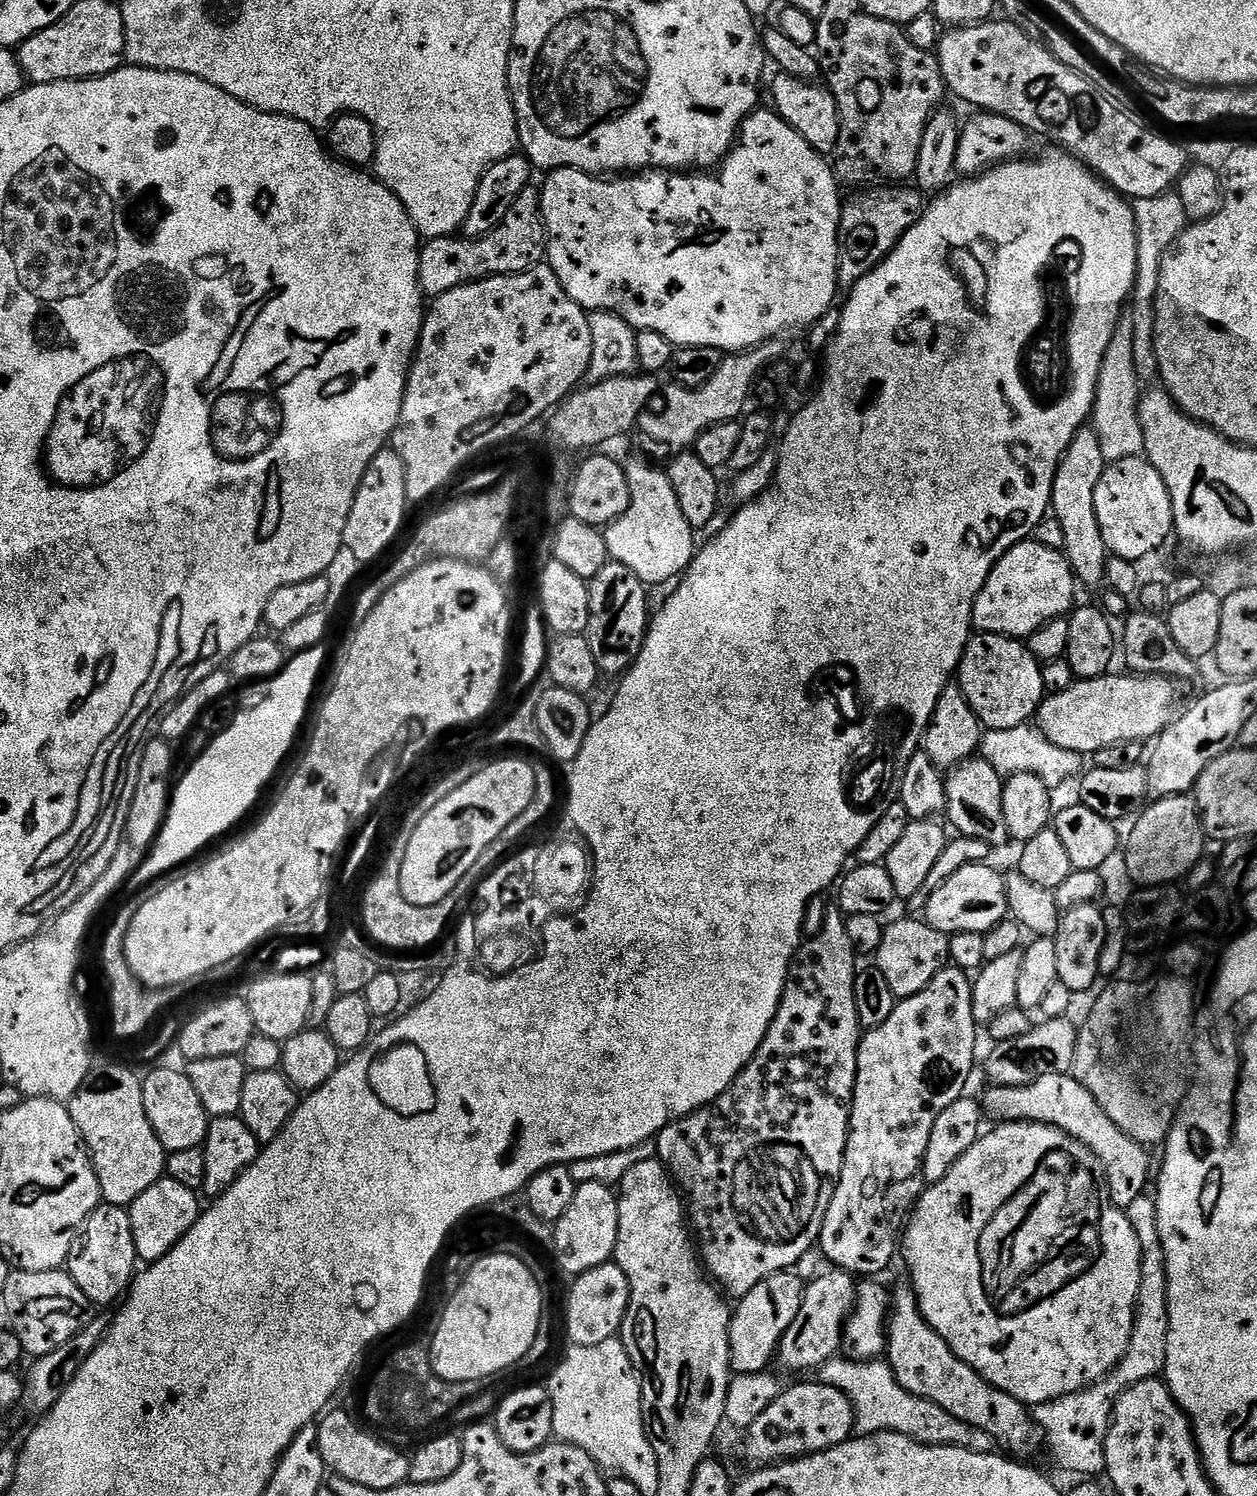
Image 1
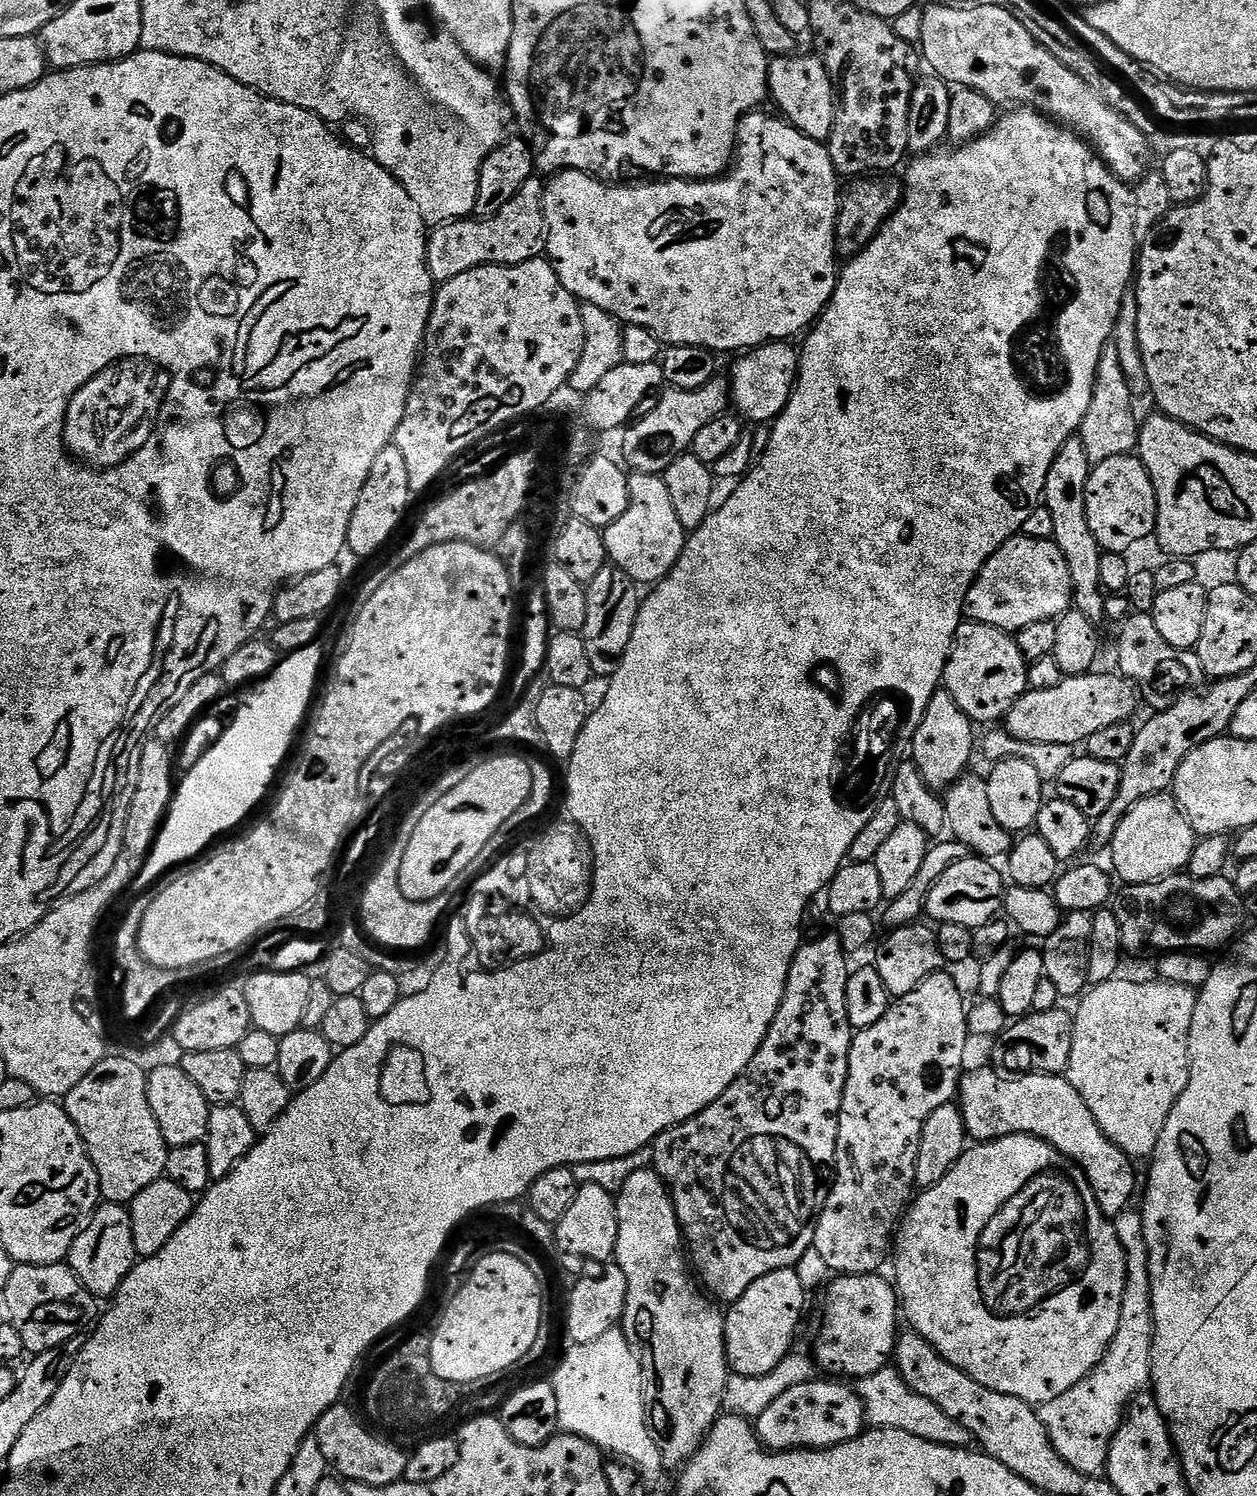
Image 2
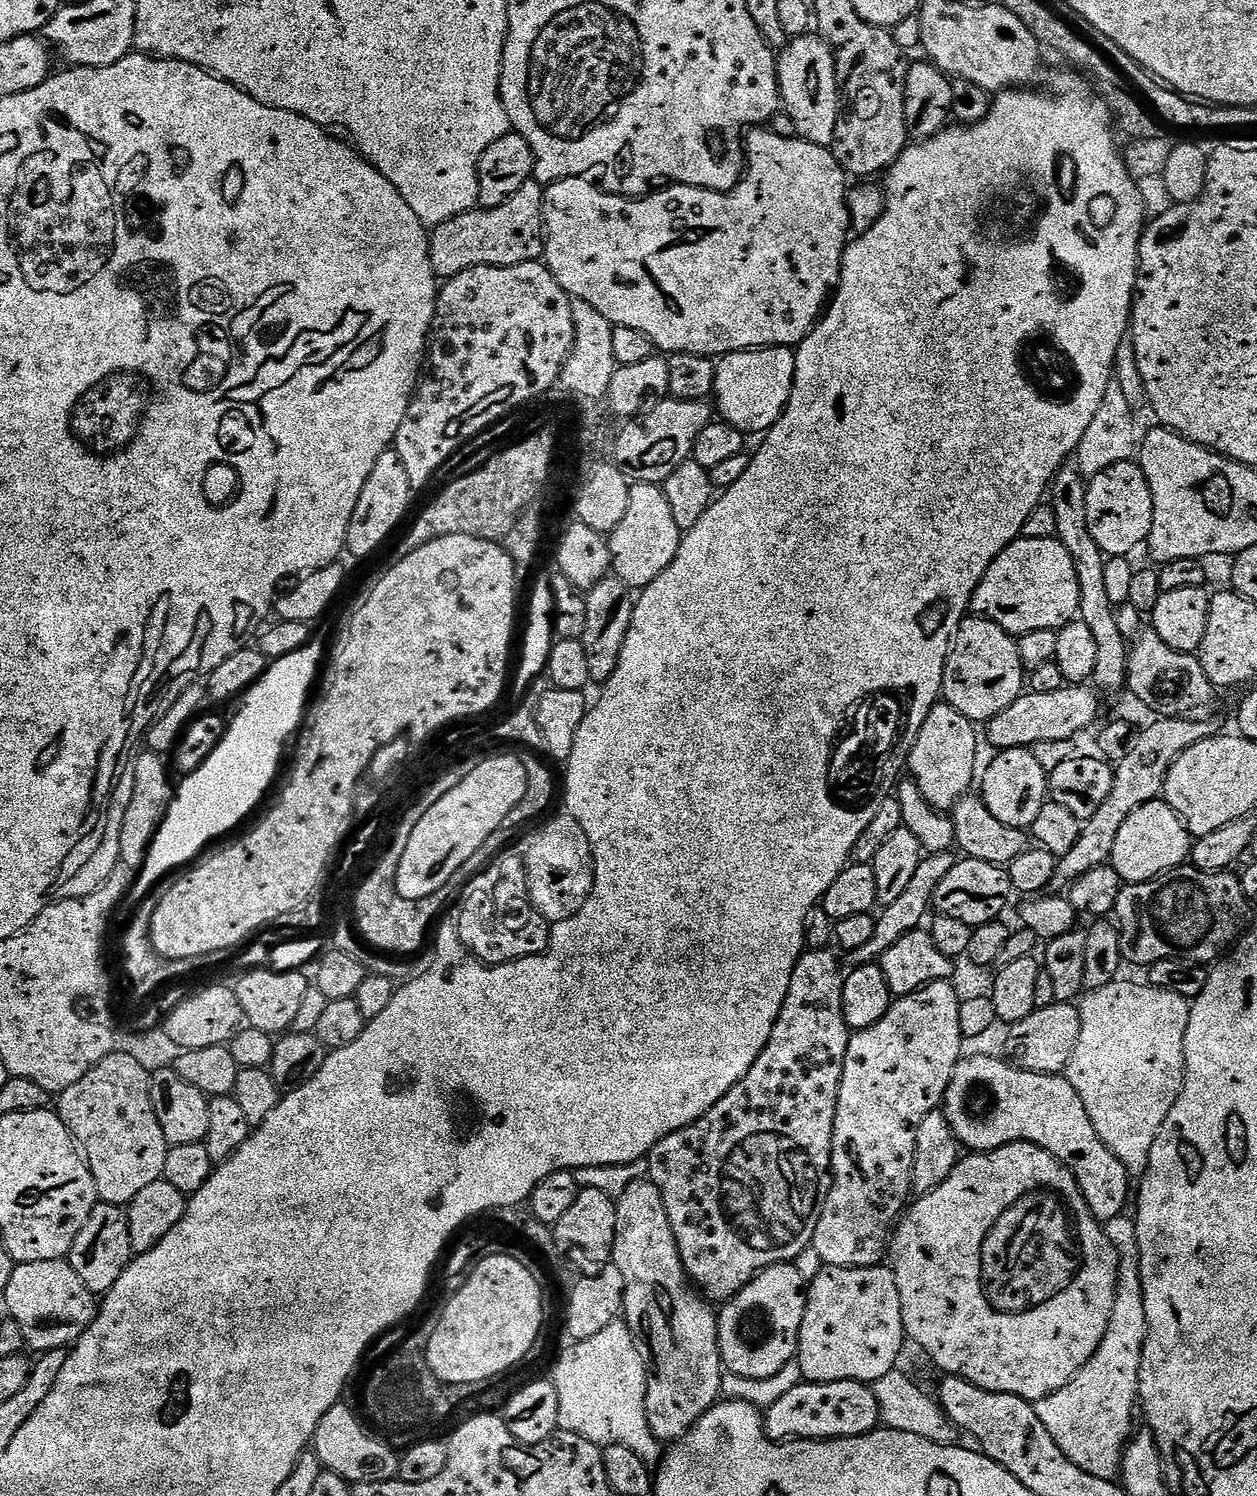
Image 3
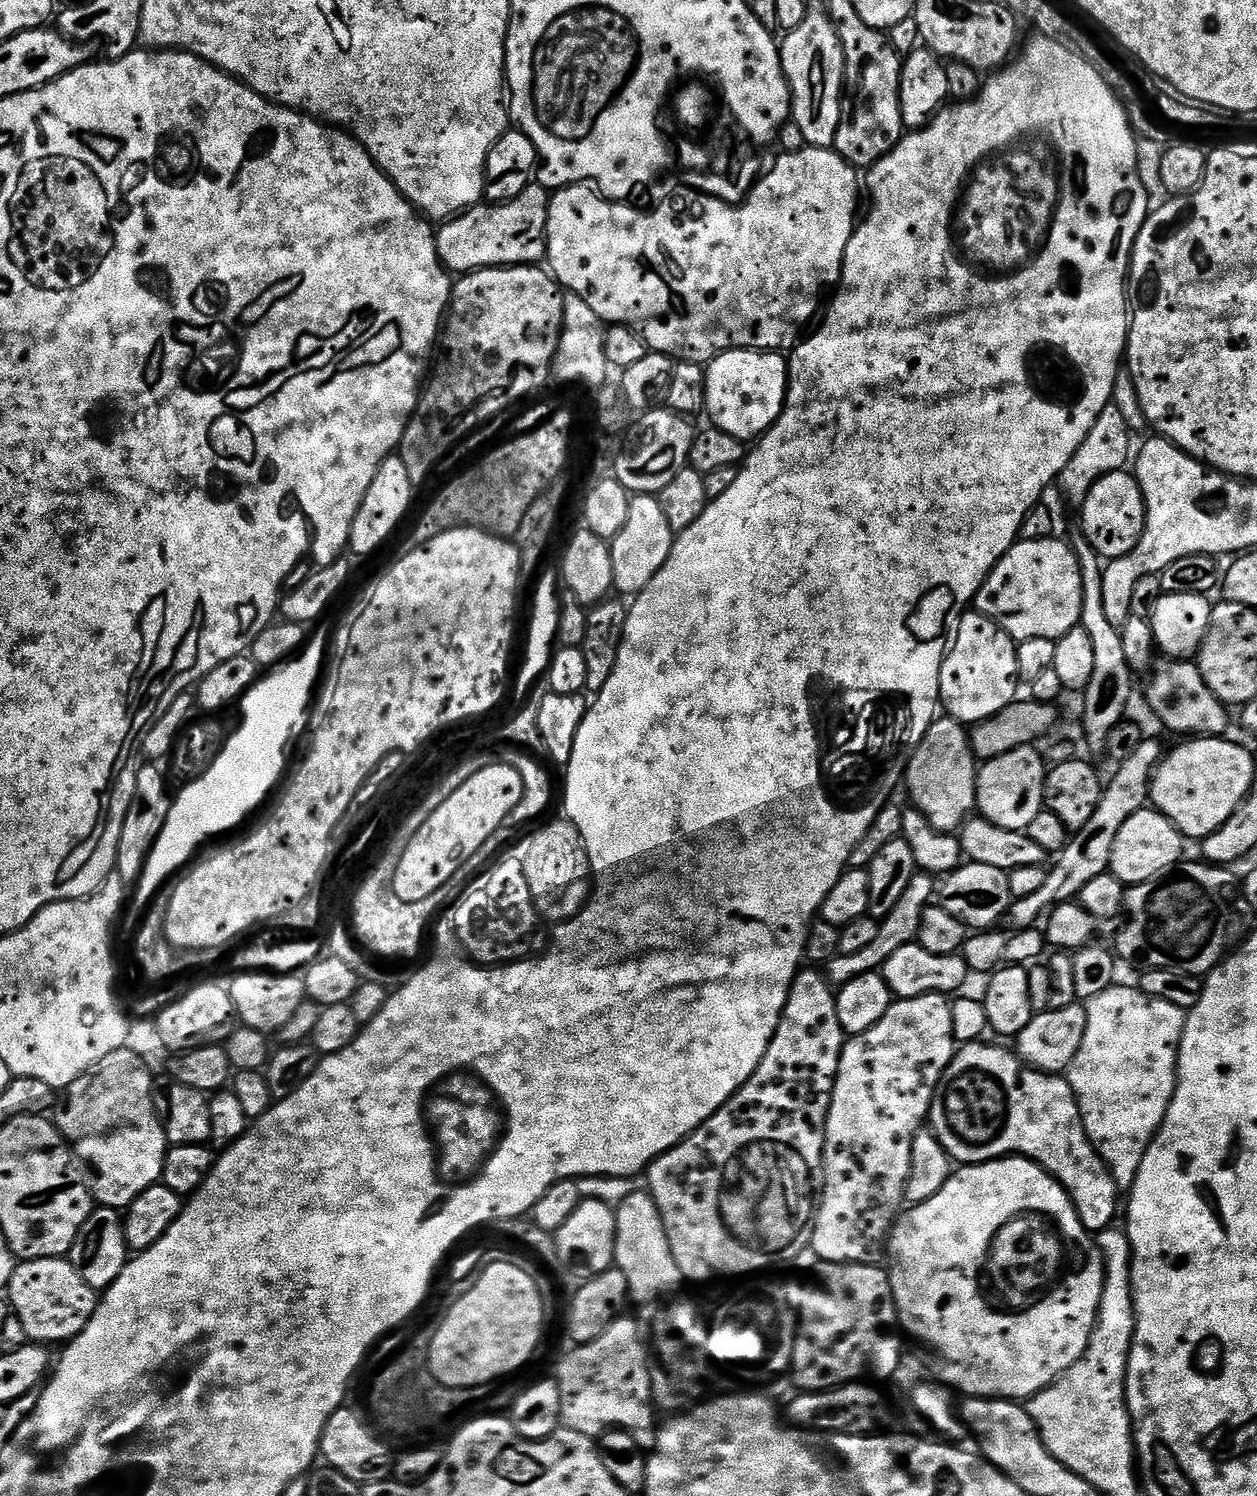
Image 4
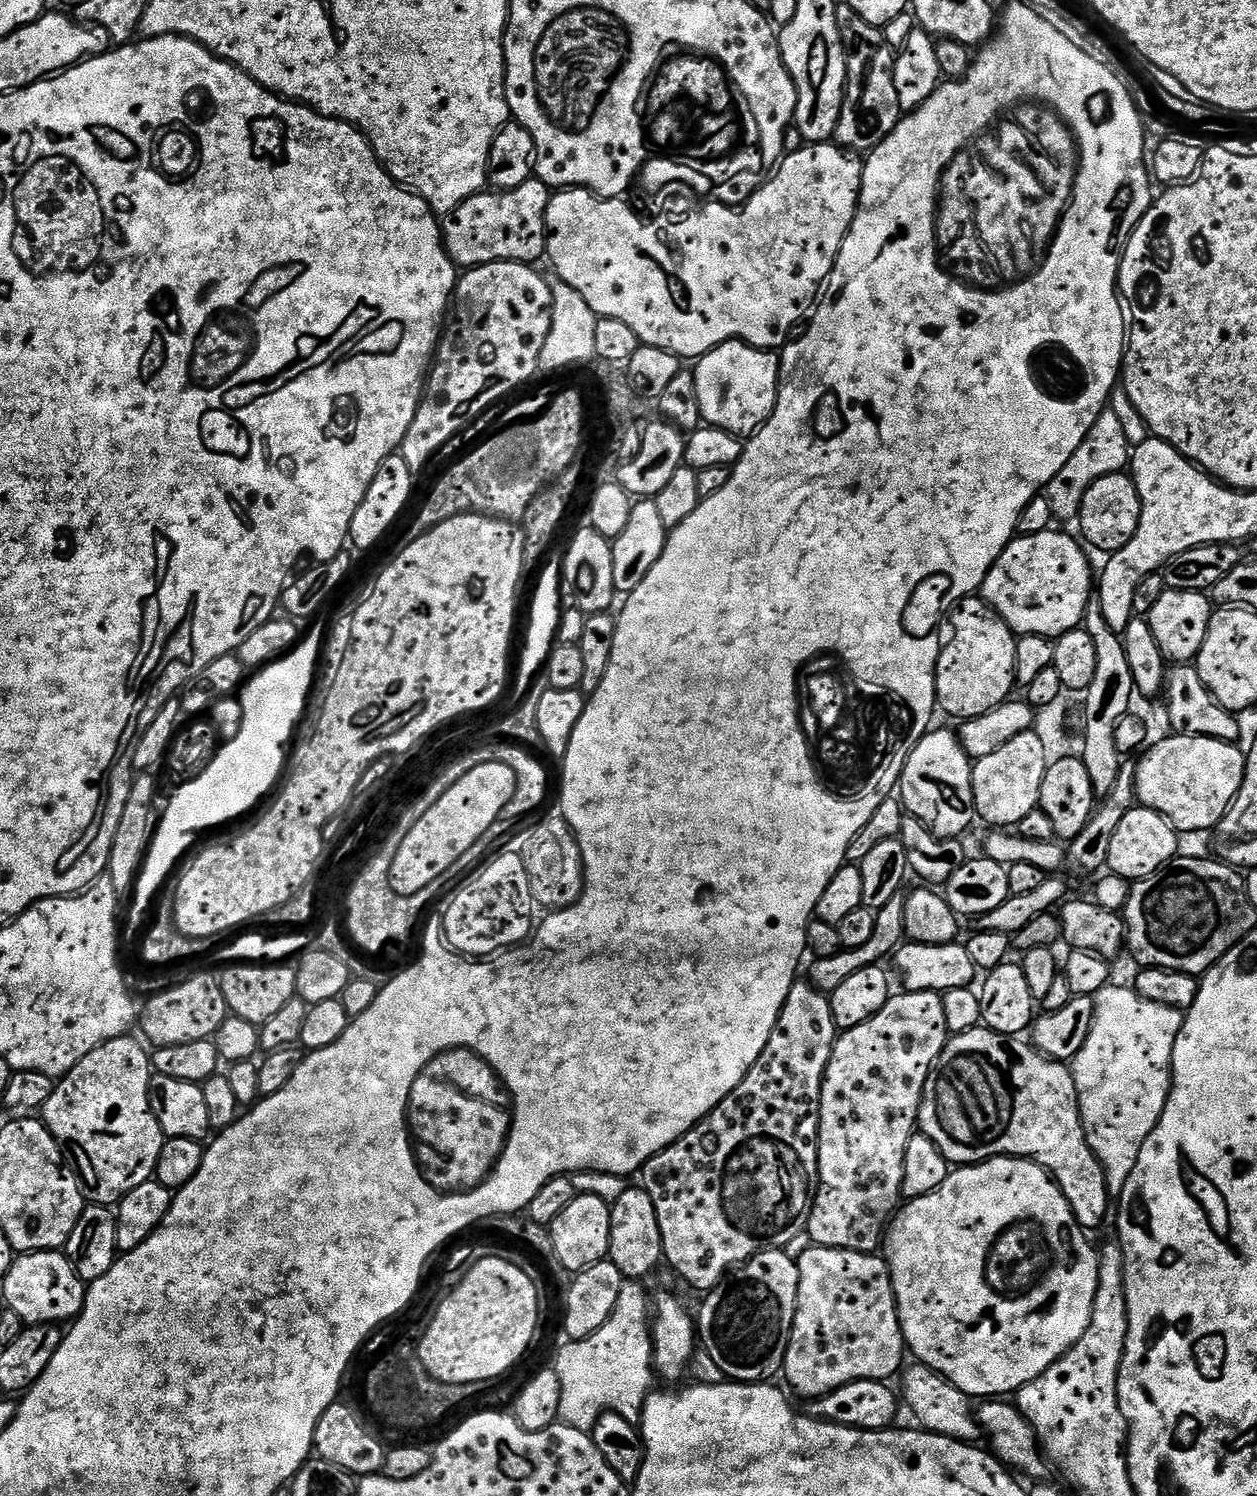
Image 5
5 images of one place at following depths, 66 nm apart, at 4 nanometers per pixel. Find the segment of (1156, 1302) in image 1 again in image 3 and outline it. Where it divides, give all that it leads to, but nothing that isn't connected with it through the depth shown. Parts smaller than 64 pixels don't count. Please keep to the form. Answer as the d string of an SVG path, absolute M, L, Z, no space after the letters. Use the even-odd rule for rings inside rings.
M1121 1214L1103 1221L1102 1227L1120 1259L1110 1326L1094 1358L1090 1358L1090 1362L1086 1362L1086 1366L1082 1366L1082 1370L1078 1370L1078 1374L1074 1374L1074 1378L1062 1386L1062 1390L1035 1401L1034 1407L1050 1438L1058 1442L1058 1450L1062 1450L1062 1454L1066 1454L1074 1466L1082 1466L1082 1470L1086 1470L1086 1474L1094 1474L1094 1478L1116 1480L1120 1476L1124 1449L1134 1432L1132 1411L1138 1408L1140 1363L1148 1327L1136 1221L1131 1215Z

